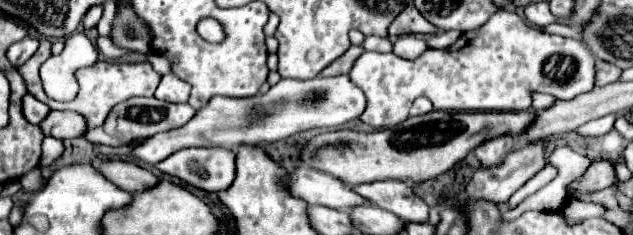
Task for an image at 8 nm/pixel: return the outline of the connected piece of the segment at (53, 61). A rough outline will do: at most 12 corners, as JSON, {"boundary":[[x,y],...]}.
{"boundary":[[81,32],[41,66],[45,94],[73,100],[75,72],[97,62],[97,46]]}

